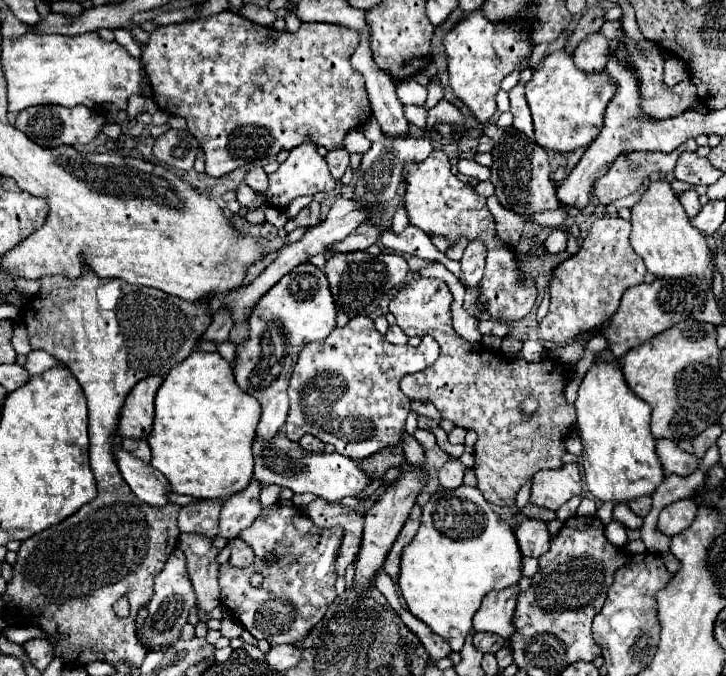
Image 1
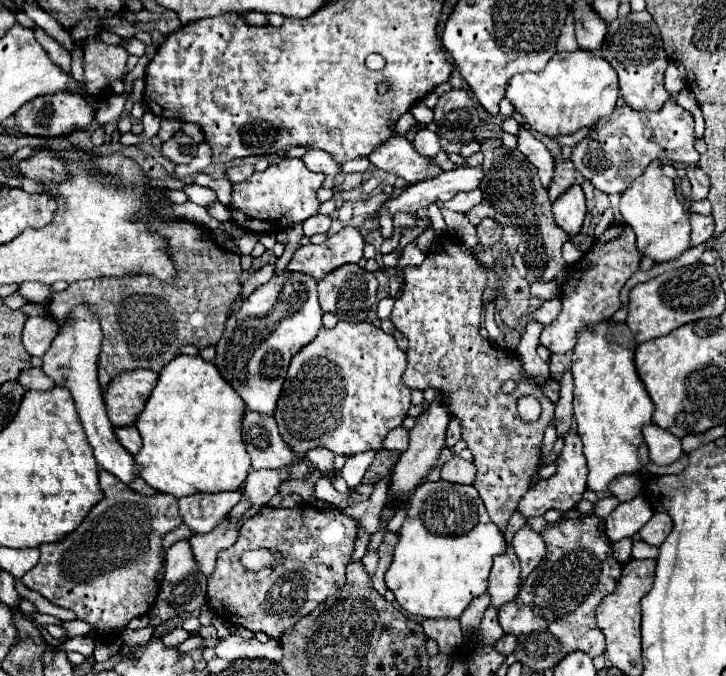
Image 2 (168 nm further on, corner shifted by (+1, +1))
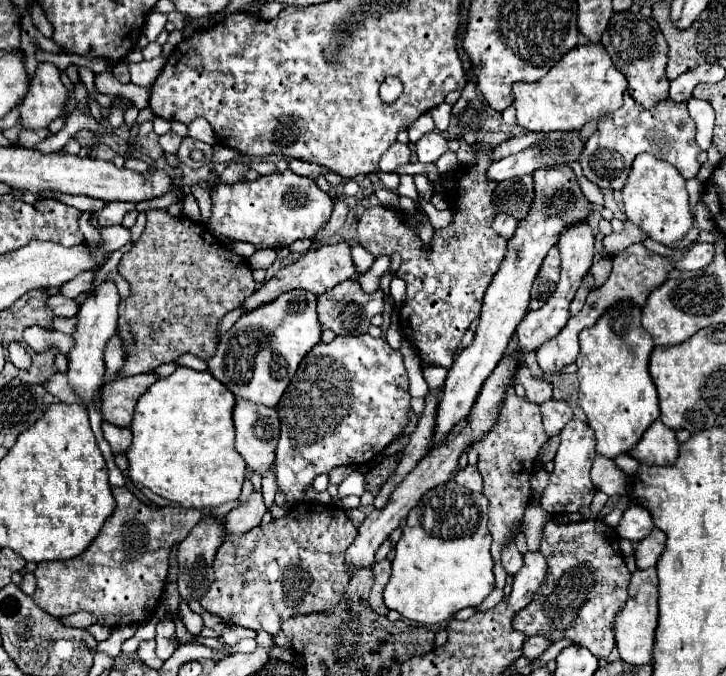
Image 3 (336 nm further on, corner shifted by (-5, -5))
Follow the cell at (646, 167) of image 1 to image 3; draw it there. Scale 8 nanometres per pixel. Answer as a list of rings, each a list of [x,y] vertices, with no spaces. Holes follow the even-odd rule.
[[[625,91],[623,107],[619,107],[611,115],[605,115],[599,121],[597,131],[589,137],[587,147],[581,155],[581,167],[583,175],[597,187],[619,191],[623,189],[623,183],[631,171],[631,163],[639,153],[651,153],[657,159],[675,165],[685,179],[691,179],[697,177],[701,167],[697,163],[699,151],[701,149],[695,143],[695,123],[687,113],[687,103],[665,99],[651,109],[643,109]]]

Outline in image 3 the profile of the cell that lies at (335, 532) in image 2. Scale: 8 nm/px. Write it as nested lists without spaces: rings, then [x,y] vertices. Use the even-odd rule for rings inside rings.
[[[303,501],[301,505],[291,507],[287,515],[273,519],[263,527],[255,527],[243,535],[227,535],[213,561],[215,581],[199,603],[207,613],[219,617],[227,625],[241,625],[253,631],[263,629],[269,635],[277,635],[281,631],[281,619],[297,613],[305,615],[327,611],[339,603],[351,579],[351,573],[345,567],[343,551],[347,551],[347,547],[353,543],[355,531],[357,529],[341,507]]]

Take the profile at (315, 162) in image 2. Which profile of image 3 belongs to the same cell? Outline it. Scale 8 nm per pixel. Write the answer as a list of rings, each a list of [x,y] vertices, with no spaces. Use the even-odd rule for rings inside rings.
[[[291,159],[289,161],[289,169],[297,175],[305,175],[305,177],[311,177],[311,179],[317,179],[321,175],[321,167],[315,165],[315,163],[309,163],[309,161],[299,161],[299,159]]]

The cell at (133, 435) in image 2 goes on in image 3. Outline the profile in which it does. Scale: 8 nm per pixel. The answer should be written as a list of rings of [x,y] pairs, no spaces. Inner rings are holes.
[[[107,421],[101,423],[101,429],[103,429],[103,437],[105,441],[109,443],[111,451],[115,453],[123,453],[129,445],[131,445],[131,431],[125,429],[125,427],[115,427]]]

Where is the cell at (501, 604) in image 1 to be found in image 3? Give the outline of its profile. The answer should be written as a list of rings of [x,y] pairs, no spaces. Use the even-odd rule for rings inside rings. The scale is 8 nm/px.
[[[509,539],[509,543],[503,545],[501,551],[501,563],[509,575],[515,575],[523,567],[523,555],[515,547],[515,539]]]

